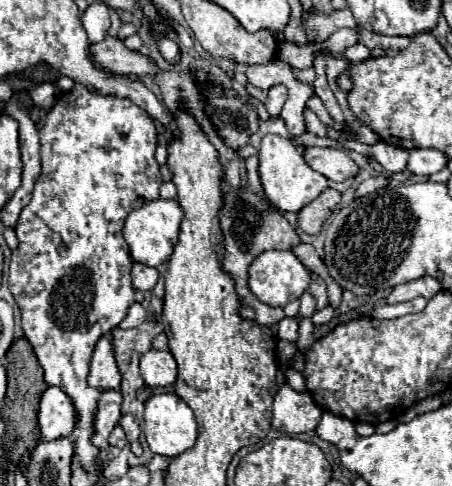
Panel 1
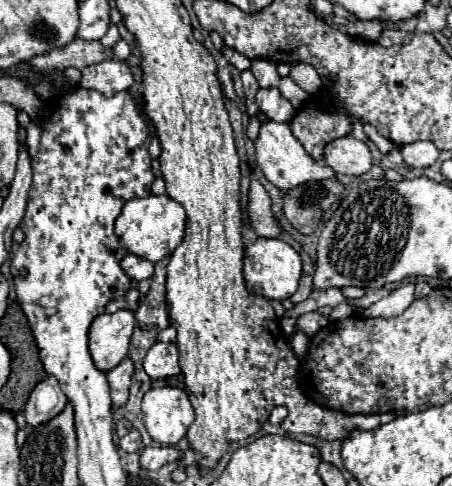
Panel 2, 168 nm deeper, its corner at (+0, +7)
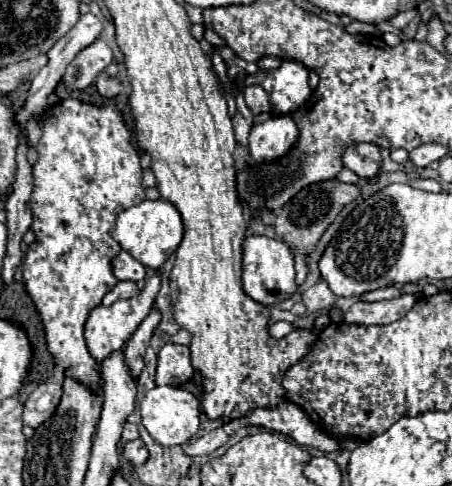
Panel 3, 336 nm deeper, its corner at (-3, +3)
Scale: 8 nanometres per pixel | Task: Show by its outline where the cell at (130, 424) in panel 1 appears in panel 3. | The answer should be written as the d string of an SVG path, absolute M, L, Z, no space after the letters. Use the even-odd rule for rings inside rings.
M135 439L135 441L123 441L121 443L121 451L123 455L133 463L133 465L141 465L143 461L147 461L149 453L147 453L147 447L141 439Z

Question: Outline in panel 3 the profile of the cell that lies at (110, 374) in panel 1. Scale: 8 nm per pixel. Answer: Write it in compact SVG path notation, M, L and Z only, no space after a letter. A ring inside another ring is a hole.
M153 273L143 291L131 299L125 299L125 301L115 301L111 307L105 307L105 305L99 305L95 307L89 317L87 317L87 323L85 323L85 341L87 341L87 347L89 347L89 353L95 357L97 363L105 361L107 357L111 357L111 353L115 351L121 351L127 341L131 339L131 335L135 333L135 329L141 325L141 321L149 315L151 307L153 307L153 301L155 301L155 295L159 293L159 273Z

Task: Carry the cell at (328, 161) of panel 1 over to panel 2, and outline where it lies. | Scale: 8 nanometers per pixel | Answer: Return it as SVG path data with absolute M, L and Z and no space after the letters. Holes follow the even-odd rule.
M350 135L328 143L324 149L324 159L336 173L356 175L356 177L364 175L374 165L368 145Z

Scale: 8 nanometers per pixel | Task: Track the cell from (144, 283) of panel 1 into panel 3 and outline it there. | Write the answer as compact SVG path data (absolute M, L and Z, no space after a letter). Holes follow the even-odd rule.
M121 251L115 259L113 259L113 273L119 281L141 281L145 279L145 267L133 259L127 251Z

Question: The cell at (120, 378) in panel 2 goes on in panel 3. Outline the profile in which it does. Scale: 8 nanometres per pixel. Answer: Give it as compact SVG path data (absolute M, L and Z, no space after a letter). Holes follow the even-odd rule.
M151 309L151 313L143 319L143 323L137 327L137 331L133 333L133 337L129 339L127 347L125 347L125 365L129 367L129 373L133 379L137 379L143 371L143 357L145 357L145 349L147 343L153 335L153 329L159 325L161 321L161 313L157 309Z

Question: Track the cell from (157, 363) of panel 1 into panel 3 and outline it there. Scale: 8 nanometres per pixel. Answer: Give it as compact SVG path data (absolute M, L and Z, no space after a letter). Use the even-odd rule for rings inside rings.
M167 343L157 355L157 385L183 385L193 375L189 349L185 345Z

